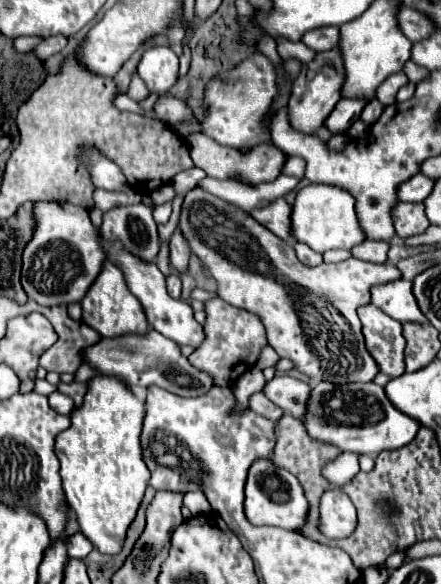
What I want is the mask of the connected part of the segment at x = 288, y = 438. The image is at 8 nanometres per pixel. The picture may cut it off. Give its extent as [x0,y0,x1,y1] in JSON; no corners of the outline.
[274,415,340,513]

